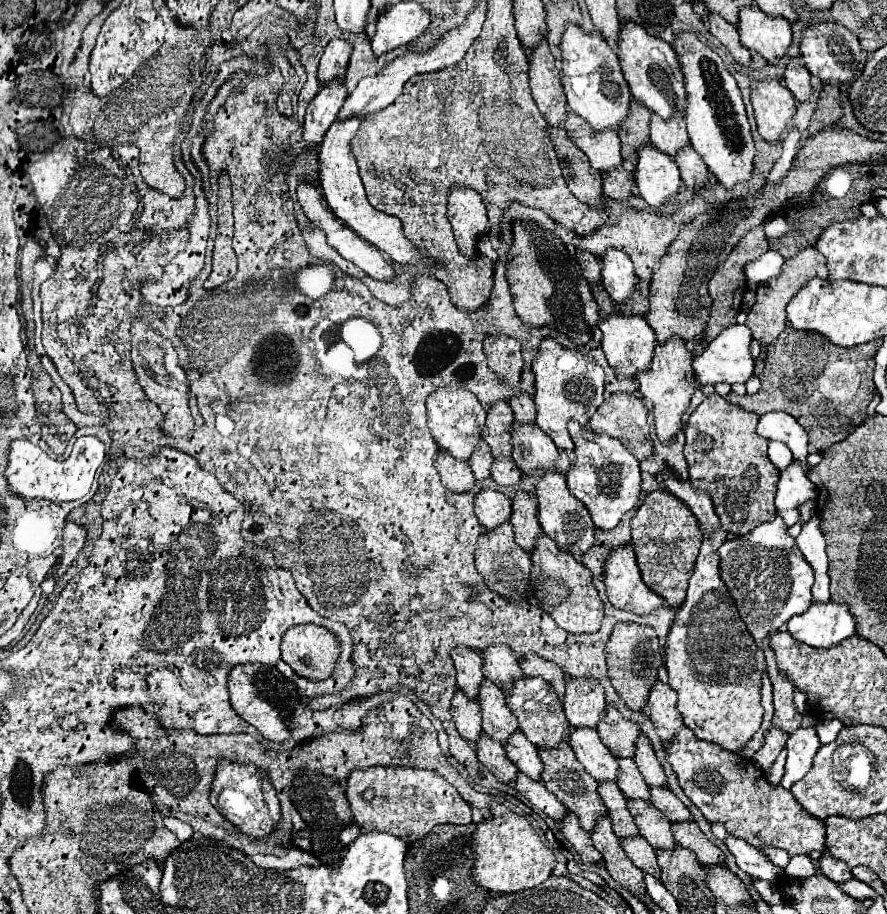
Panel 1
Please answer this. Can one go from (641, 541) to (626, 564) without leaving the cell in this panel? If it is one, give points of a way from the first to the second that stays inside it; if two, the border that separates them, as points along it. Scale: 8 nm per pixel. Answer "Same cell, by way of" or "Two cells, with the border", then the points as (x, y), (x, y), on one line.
Two cells, with the border (630, 543), (634, 549), (636, 562), (644, 584), (650, 590), (656, 592), (658, 596), (664, 598), (665, 605)

